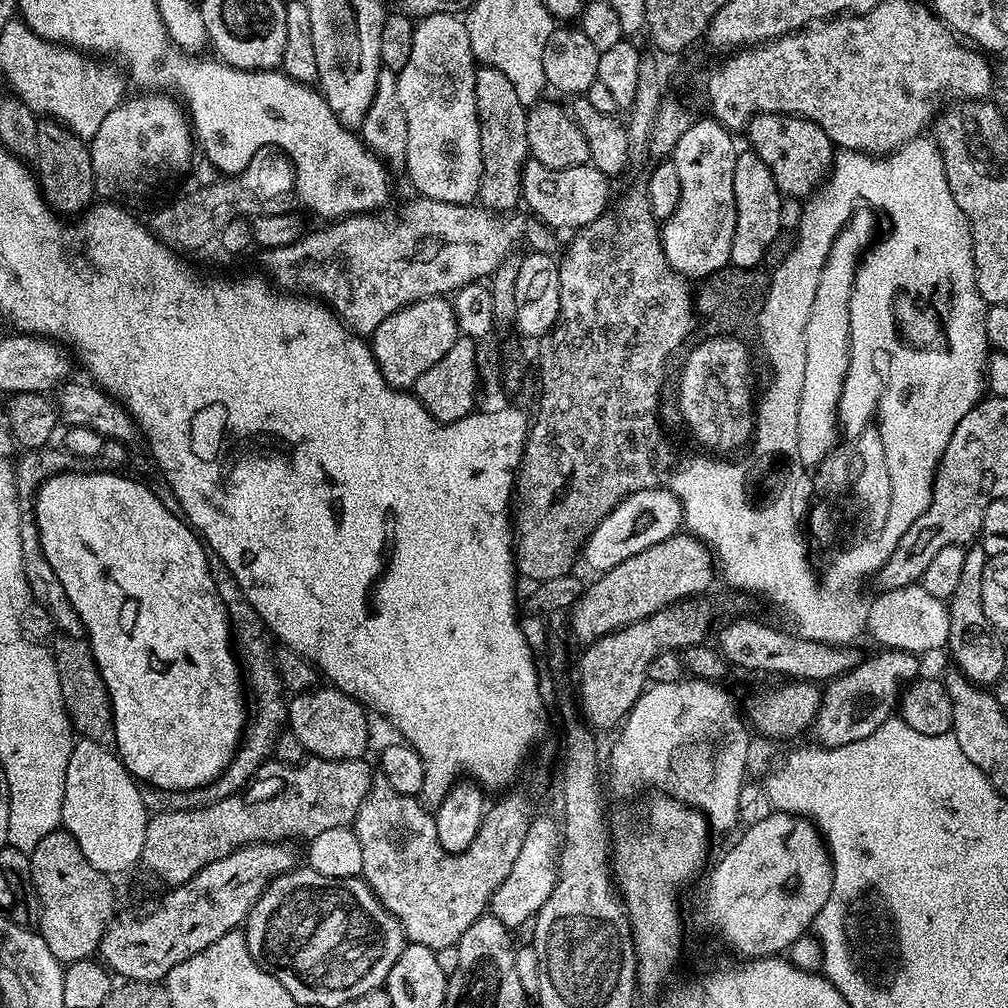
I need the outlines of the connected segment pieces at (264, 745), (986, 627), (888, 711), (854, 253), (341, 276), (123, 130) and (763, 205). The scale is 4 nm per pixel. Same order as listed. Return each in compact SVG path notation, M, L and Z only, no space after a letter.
M209 555L208 569L212 575L216 592L220 596L220 601L224 604L224 611L228 613L228 623L232 625L232 639L235 647L238 648L244 644L244 647L238 650L239 659L243 660L245 656L248 656L248 659L242 662L242 676L246 681L247 691L251 693L251 707L254 709L254 712L260 715L260 724L256 724L256 728L260 728L260 744L248 744L248 752L244 752L244 756L232 757L232 761L224 769L228 773L227 778L220 776L217 780L211 780L206 786L193 788L190 795L186 792L175 792L174 790L162 790L161 788L150 788L147 786L141 787L142 802L145 803L149 813L152 814L172 812L175 808L191 808L194 801L200 806L213 804L243 789L251 781L252 777L256 775L260 765L273 755L276 739L280 737L281 732L285 731L286 728L286 721L288 719L286 689L280 683L280 670L274 652L272 656L273 641L270 639L270 633L264 627L262 618L256 613L254 606L250 606L250 602L242 594L238 582L232 577L230 570L222 562L222 558Z
M979 546L972 547L964 553L962 575L959 576L952 599L946 604L949 612L946 652L952 655L952 660L956 663L953 665L971 684L995 686L1005 675L1004 648L1000 645L1001 637L990 626L990 622L986 622L986 614L982 611L982 570L986 559L984 549Z
M896 648L877 652L877 656L869 660L868 657L861 659L854 670L827 681L814 725L814 733L821 745L836 747L870 738L870 734L893 715L901 686L917 679L920 660L915 655Z
M860 206L844 223L830 246L826 266L822 266L822 274L818 278L818 290L814 290L814 306L808 308L804 331L806 374L802 374L796 435L798 438L796 449L800 455L800 463L805 466L821 464L842 436L838 413L840 395L844 392L844 380L848 377L852 288L856 284L856 270L860 267L861 259L877 235L876 219L878 220L878 216L873 209Z
M425 196L415 198L405 206L401 212L388 212L389 210L377 210L374 212L358 212L355 216L346 216L335 222L325 223L324 228L320 228L317 232L301 235L300 239L295 240L290 246L282 246L281 248L269 248L261 251L260 264L265 268L267 279L271 281L275 287L281 290L287 290L292 294L307 294L309 297L315 298L328 305L357 336L365 338L371 337L374 330L378 330L378 326L382 326L382 322L386 322L386 318L390 318L390 314L394 314L398 310L402 310L406 306L410 306L419 300L425 300L431 296L447 297L449 294L455 294L468 284L474 284L483 281L485 278L491 277L492 273L502 262L502 258L511 252L520 248L519 244L525 240L529 244L532 252L551 253L553 229L543 225L539 220L531 215L516 216L517 214L501 214L499 212L489 212L483 206L477 206L475 203L470 204L451 204L450 202L438 202L431 200Z
M152 90L147 94L136 94L131 98L125 99L118 107L114 110L110 110L110 114L106 114L106 119L102 121L102 126L98 126L98 134L94 134L90 141L90 147L92 149L92 165L94 166L94 174L96 175L96 191L97 193L103 194L108 198L120 198L116 196L140 196L143 192L148 192L151 188L159 186L163 180L168 180L171 176L180 176L188 167L192 164L192 148L194 152L194 133L189 117L186 115L185 109L182 107L181 101L177 99L175 95L165 94L160 90Z
M744 150L737 155L734 170L734 202L736 203L736 225L734 242L730 242L730 264L734 268L757 267L756 263L768 252L768 247L776 240L780 232L780 203L782 197L770 174L770 166L758 158L751 150Z

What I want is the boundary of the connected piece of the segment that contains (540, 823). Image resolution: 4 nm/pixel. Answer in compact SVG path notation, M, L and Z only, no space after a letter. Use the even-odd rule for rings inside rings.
M537 815L526 830L526 842L522 842L522 854L518 854L518 859L514 861L514 870L506 874L502 886L498 886L492 895L490 912L498 918L498 922L510 930L517 930L542 910L546 898L550 898L556 885L561 847L562 832L557 821L555 824L554 821Z

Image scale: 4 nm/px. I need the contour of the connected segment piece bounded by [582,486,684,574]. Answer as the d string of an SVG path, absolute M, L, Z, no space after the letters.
M657 486L628 495L588 536L582 549L582 560L594 570L593 573L608 572L626 558L677 535L683 527L683 518L680 499L670 488Z

